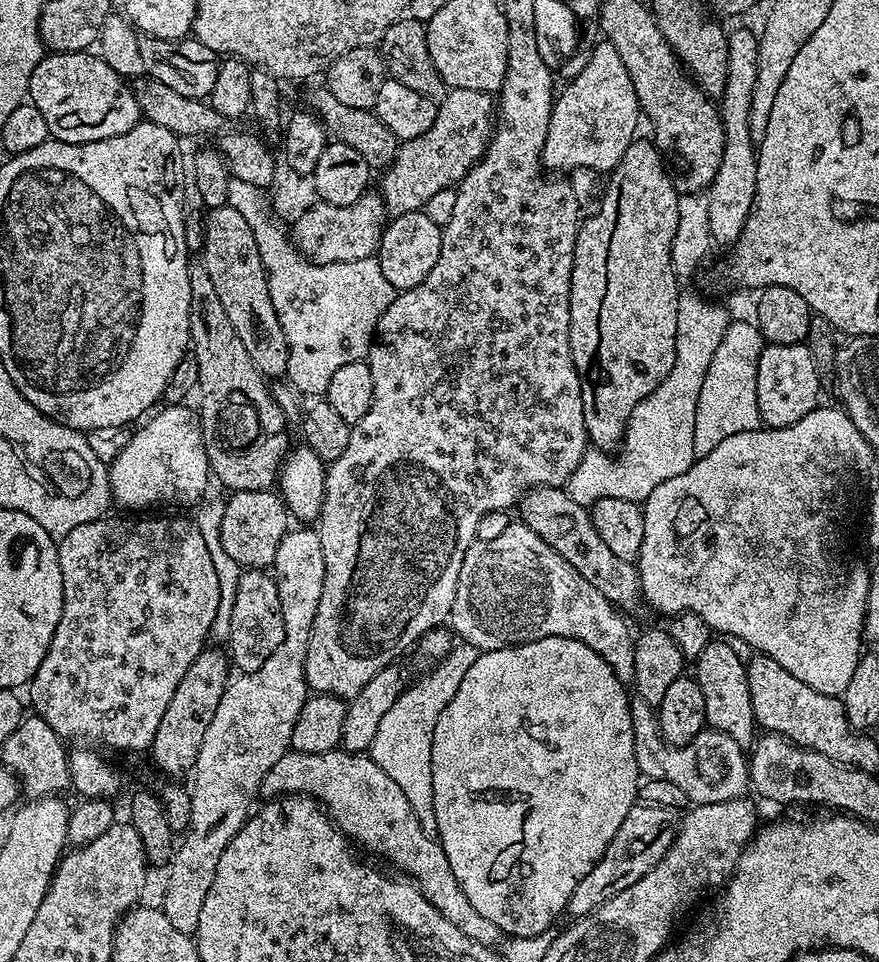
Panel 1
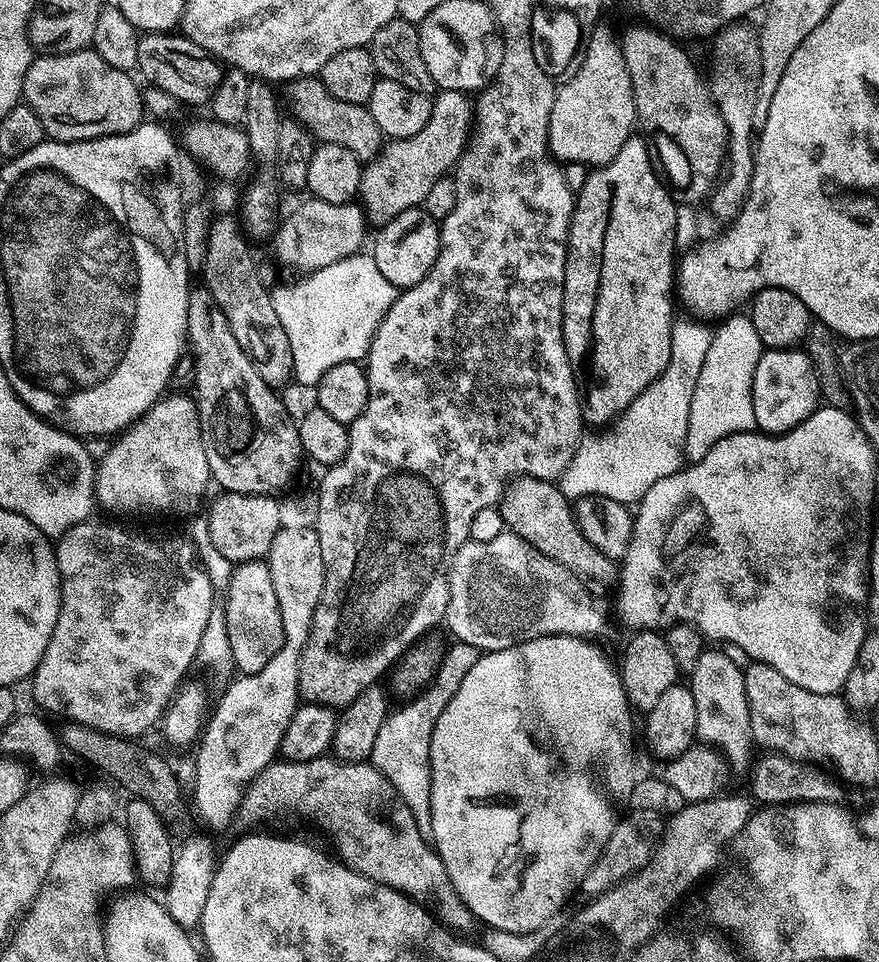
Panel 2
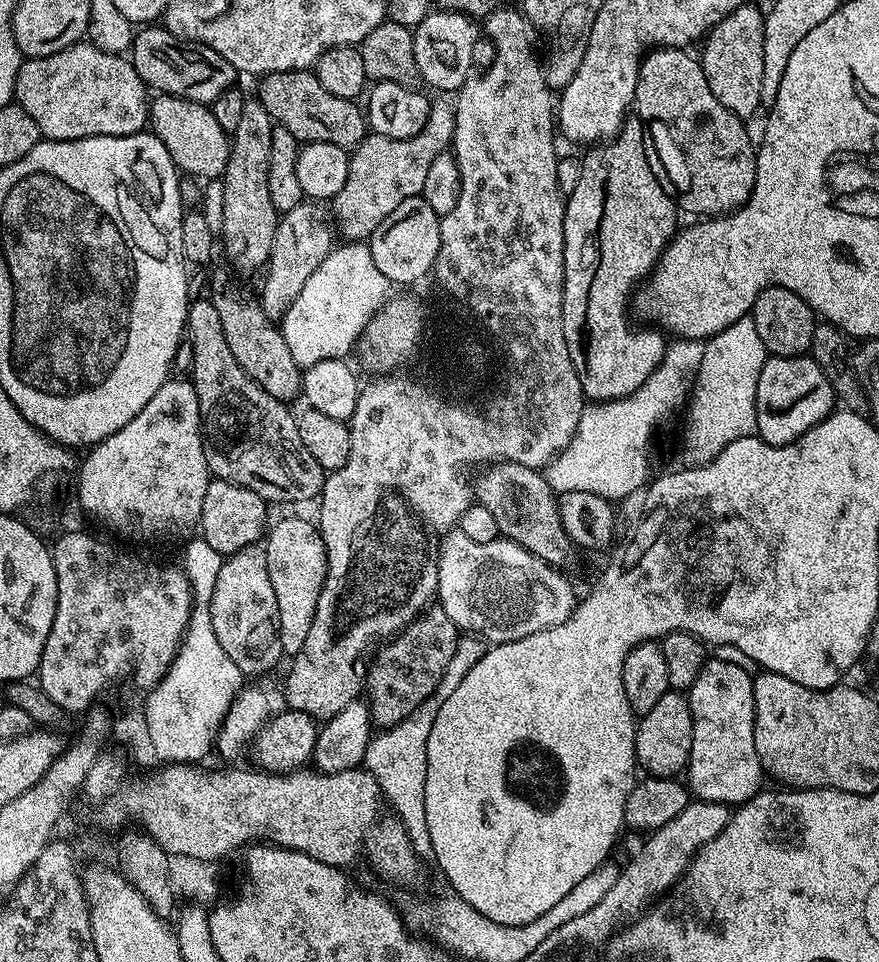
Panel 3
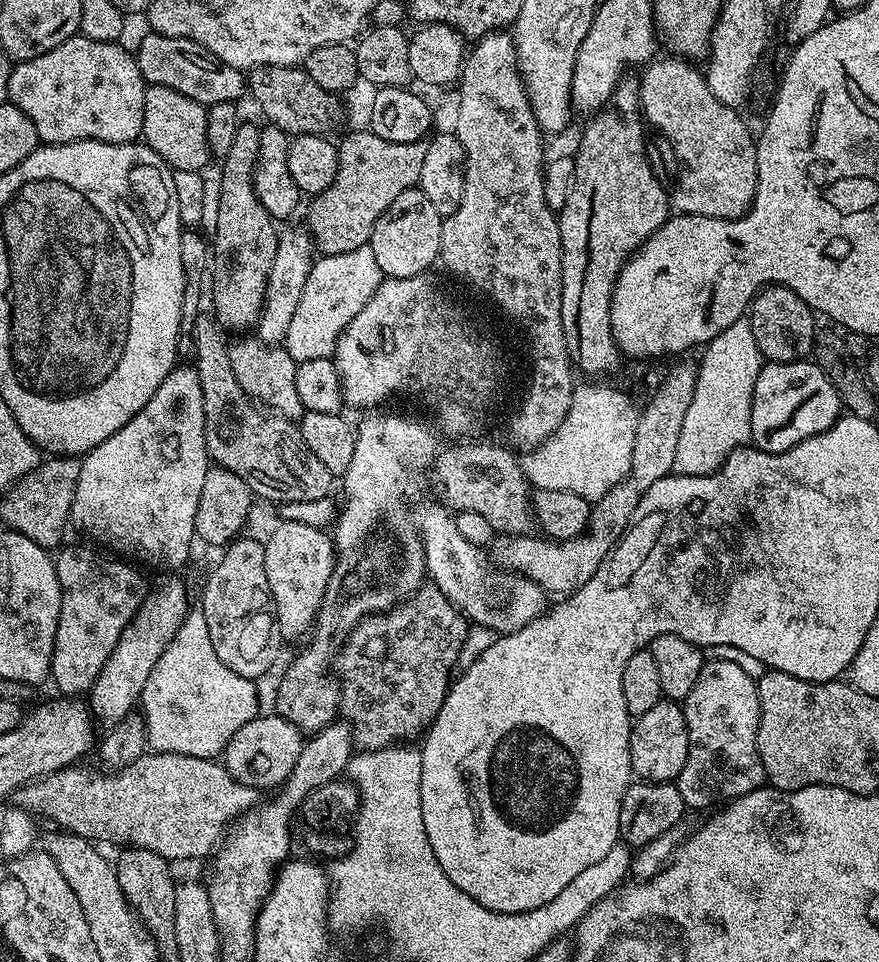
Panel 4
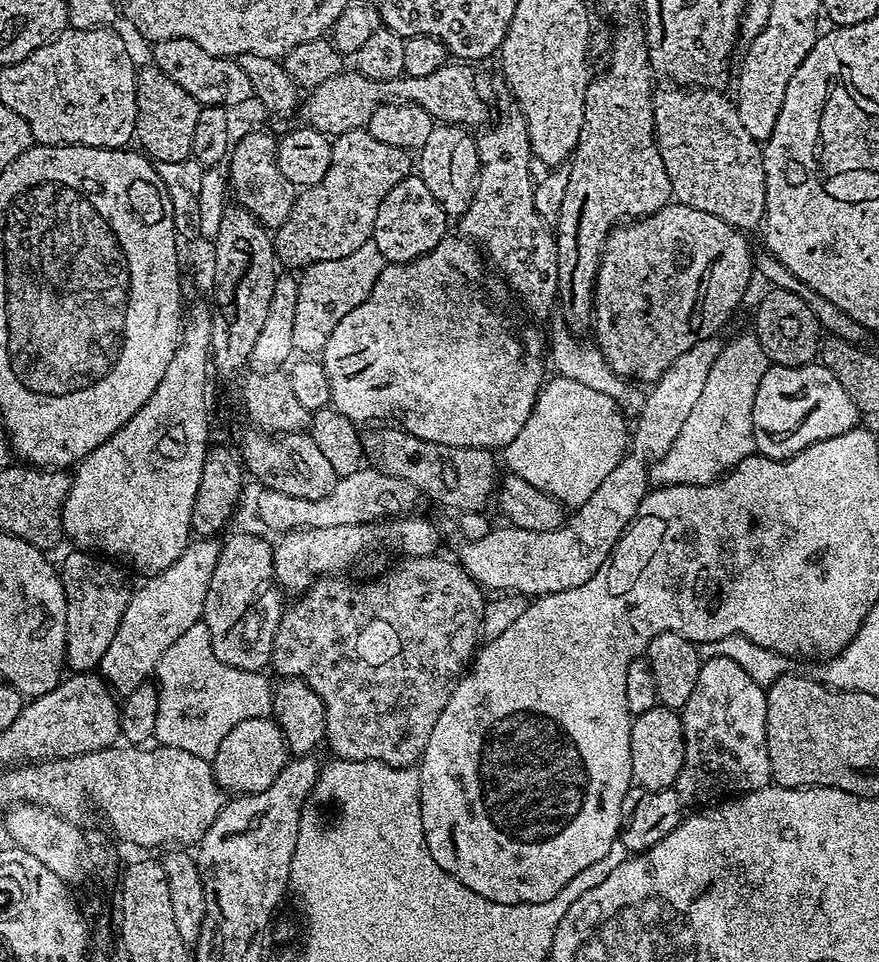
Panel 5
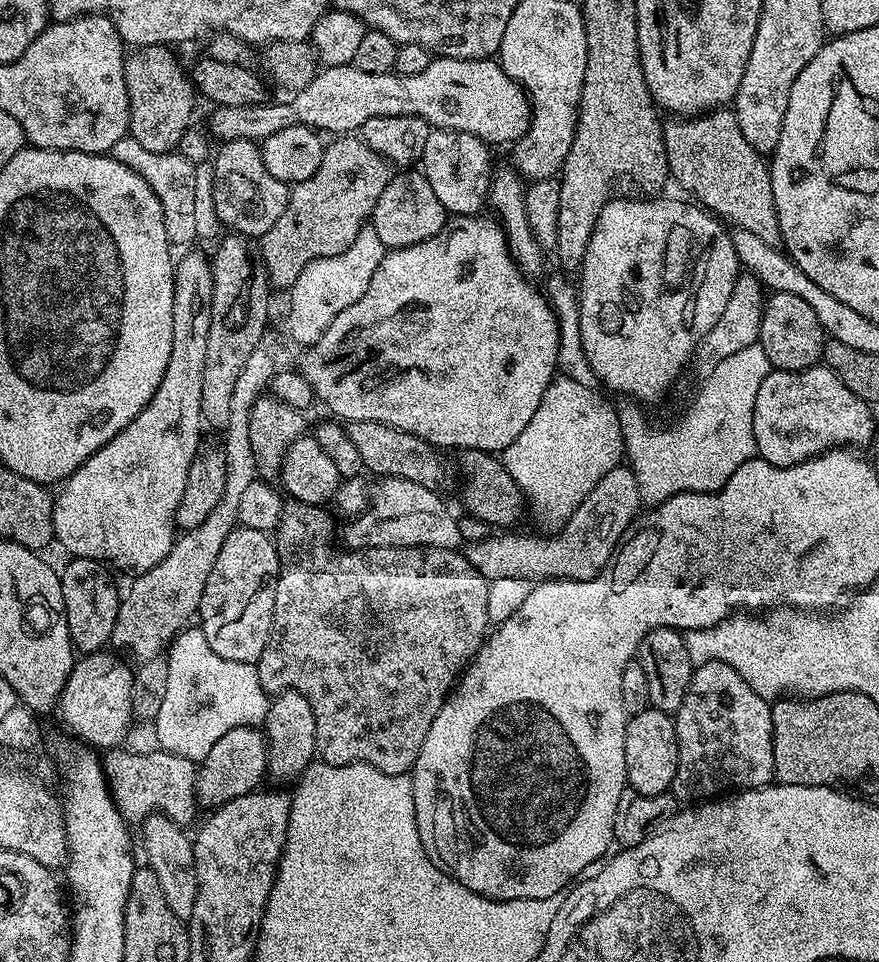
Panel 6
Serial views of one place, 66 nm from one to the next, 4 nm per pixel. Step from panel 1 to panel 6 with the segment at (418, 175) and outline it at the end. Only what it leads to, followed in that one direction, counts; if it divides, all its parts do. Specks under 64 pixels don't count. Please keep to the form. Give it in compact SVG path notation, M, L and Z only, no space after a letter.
M340 134L333 140L336 141L333 144L329 143L322 154L322 166L318 166L318 170L314 170L314 174L310 174L310 178L306 178L306 182L298 182L291 185L288 201L286 202L286 210L282 210L282 215L278 217L278 222L274 222L274 226L270 226L270 230L266 230L266 234L259 237L260 256L264 259L264 265L268 271L268 283L273 289L284 288L284 290L291 290L294 282L298 282L298 274L302 274L302 270L306 270L306 266L310 266L310 262L314 262L318 258L330 258L334 254L345 252L354 242L354 238L358 238L360 231L371 221L372 211L378 202L379 196L382 194L382 190L386 190L386 186L393 178L393 165L389 164L387 160L383 160L374 150L370 150L370 146L366 146L366 142L359 135Z

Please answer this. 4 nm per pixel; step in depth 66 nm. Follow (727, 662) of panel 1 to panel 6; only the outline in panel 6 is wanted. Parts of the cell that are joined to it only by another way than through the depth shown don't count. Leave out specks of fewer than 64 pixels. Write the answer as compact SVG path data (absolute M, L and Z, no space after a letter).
M706 662L692 669L690 686L686 686L686 698L675 712L676 737L678 738L678 770L670 792L677 801L707 802L733 790L767 788L773 783L774 746L772 745L772 704L750 690L746 678L726 666L726 662Z

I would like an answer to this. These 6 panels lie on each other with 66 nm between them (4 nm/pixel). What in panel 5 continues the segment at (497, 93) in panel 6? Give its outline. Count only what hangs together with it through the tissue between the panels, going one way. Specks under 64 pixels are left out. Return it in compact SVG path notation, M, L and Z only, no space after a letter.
M445 62L441 68L434 70L434 74L426 74L423 78L402 75L393 80L375 80L355 70L345 70L334 78L326 78L322 86L311 89L303 97L298 115L307 127L316 128L329 138L346 134L346 130L365 127L370 114L374 114L380 104L417 104L436 122L483 125L489 119L488 108L476 93L476 76L468 68L471 67L464 62Z

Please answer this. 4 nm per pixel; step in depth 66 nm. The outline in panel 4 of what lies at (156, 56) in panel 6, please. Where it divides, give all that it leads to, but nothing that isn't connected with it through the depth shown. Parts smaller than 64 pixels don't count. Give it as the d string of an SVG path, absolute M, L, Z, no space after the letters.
M149 84L144 90L143 143L150 145L154 154L162 157L169 168L177 172L190 170L203 173L208 160L210 161L206 138L207 117L207 107L194 102L194 98L186 98L186 94L178 94L178 90L170 90L170 86Z

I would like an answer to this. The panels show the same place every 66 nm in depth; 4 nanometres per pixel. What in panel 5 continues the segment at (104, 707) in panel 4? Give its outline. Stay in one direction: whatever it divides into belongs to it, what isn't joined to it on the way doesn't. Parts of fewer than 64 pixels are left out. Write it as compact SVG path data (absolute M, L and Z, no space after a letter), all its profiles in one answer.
M215 537L193 539L177 562L158 575L147 577L144 584L129 595L118 631L98 665L99 673L117 695L128 695L145 683L175 639L201 621L206 590L217 566L221 546L222 542Z

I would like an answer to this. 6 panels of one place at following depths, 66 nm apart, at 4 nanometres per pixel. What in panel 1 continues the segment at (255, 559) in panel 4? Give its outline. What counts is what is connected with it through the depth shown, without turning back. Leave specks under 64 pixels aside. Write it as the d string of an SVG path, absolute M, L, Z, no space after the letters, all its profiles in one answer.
M264 570L241 571L238 590L234 594L234 610L230 610L230 634L226 641L231 663L235 667L237 664L241 673L257 672L262 662L266 662L283 641L282 602L278 602L275 579Z

